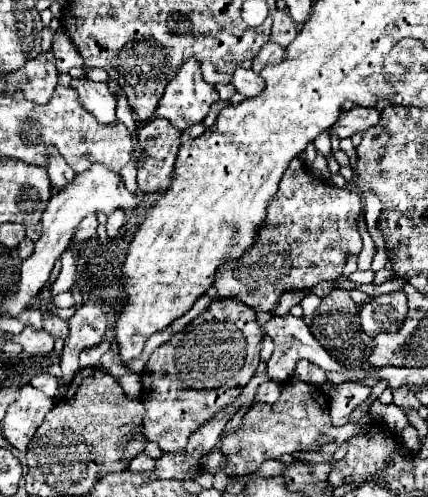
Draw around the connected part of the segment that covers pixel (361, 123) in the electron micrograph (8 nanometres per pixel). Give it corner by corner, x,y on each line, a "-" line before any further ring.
354,107
348,113
340,113
336,125
330,133
336,133
340,139
352,137
354,133
364,133
380,121
380,113
374,107

